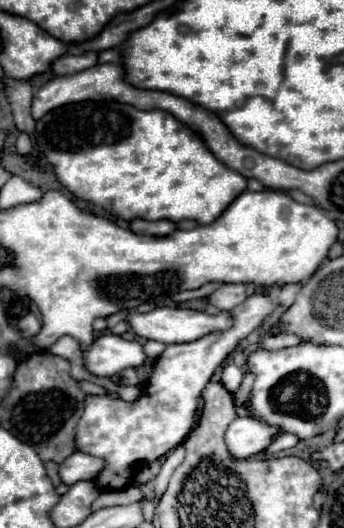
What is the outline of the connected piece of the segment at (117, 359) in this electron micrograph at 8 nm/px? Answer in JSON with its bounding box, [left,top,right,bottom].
[84,335,146,377]

